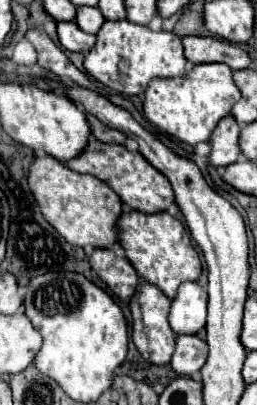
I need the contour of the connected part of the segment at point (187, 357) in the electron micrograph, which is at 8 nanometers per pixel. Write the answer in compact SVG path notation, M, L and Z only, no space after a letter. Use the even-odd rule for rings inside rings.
M178 336L172 368L182 376L198 376L206 362L206 342L200 336Z

